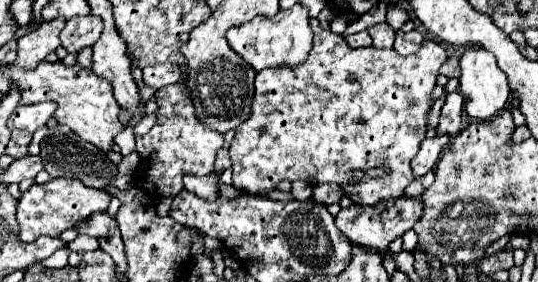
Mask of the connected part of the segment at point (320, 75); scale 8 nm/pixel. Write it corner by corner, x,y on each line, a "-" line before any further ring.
311,19
311,29
315,37
305,63
291,69
263,69
255,77
251,117
235,131
229,147
233,187
253,195
265,195
285,179
313,179
313,185
325,181
349,185
353,169
389,169
377,179
365,177
359,185
355,185
353,203
377,205
379,201
403,197
405,187
415,179
409,163
417,155
419,143
427,131
427,113
431,109
429,93
435,87
441,65
447,61
445,49
427,39
417,53
403,57
393,49
351,49
341,35
323,31
317,19

